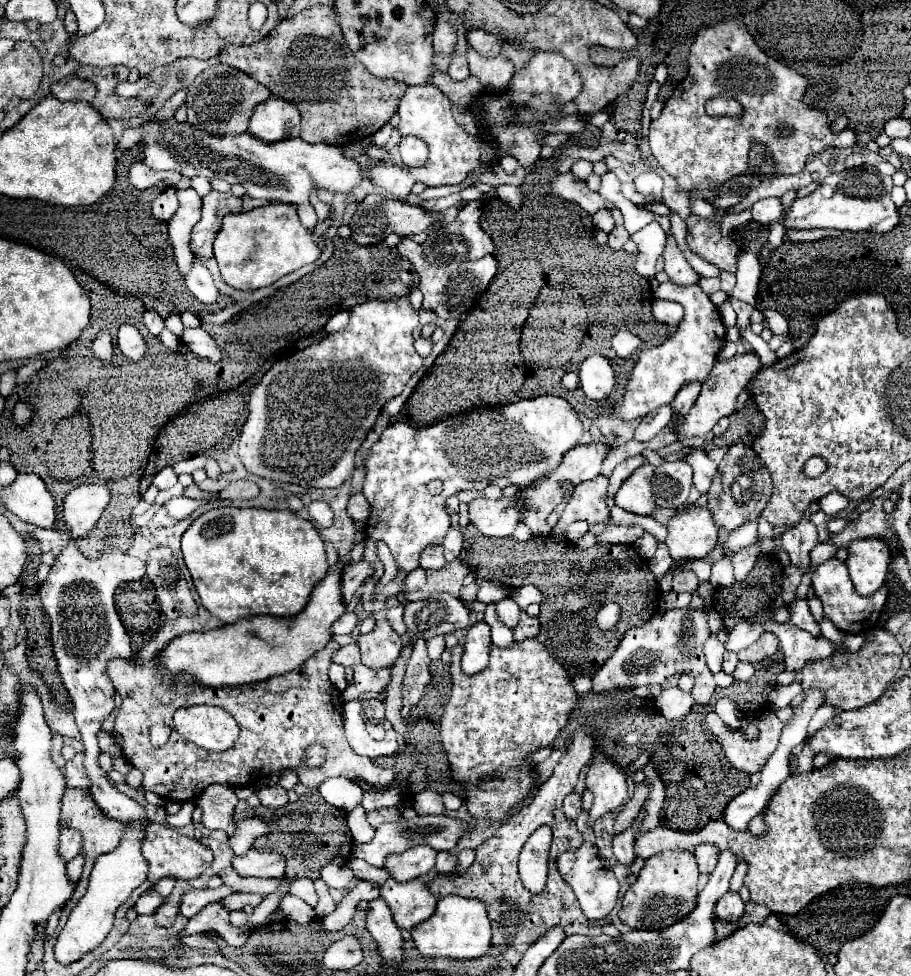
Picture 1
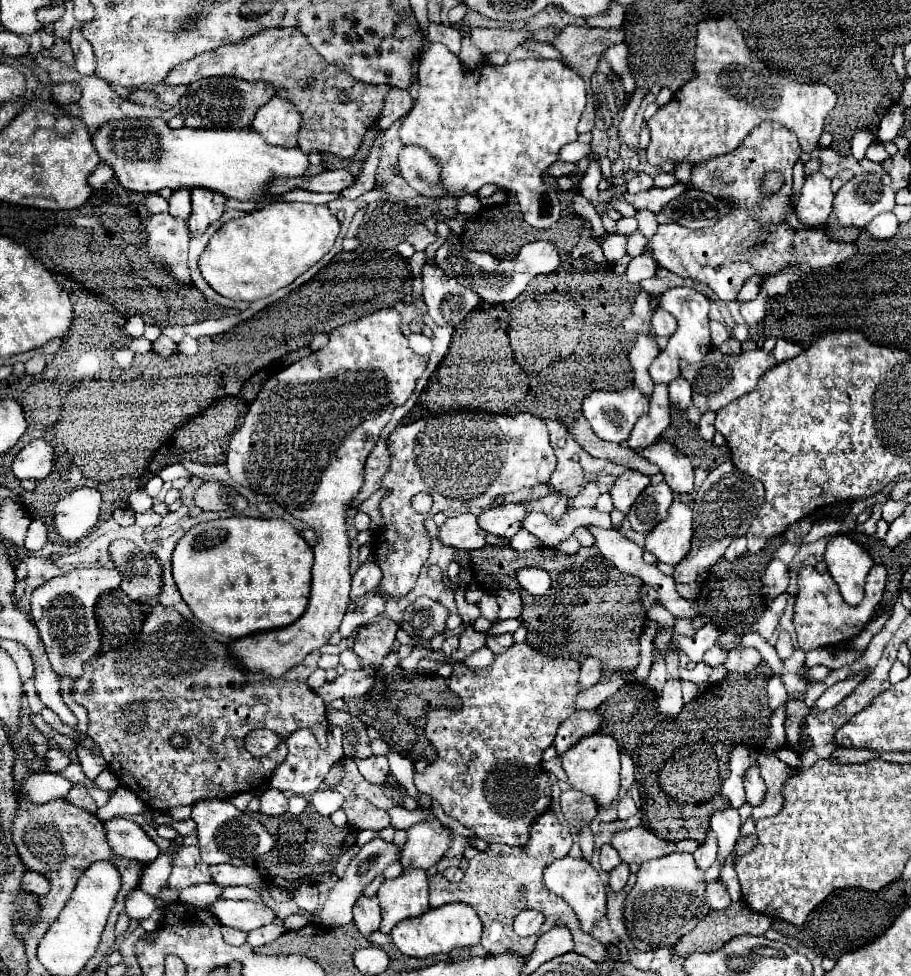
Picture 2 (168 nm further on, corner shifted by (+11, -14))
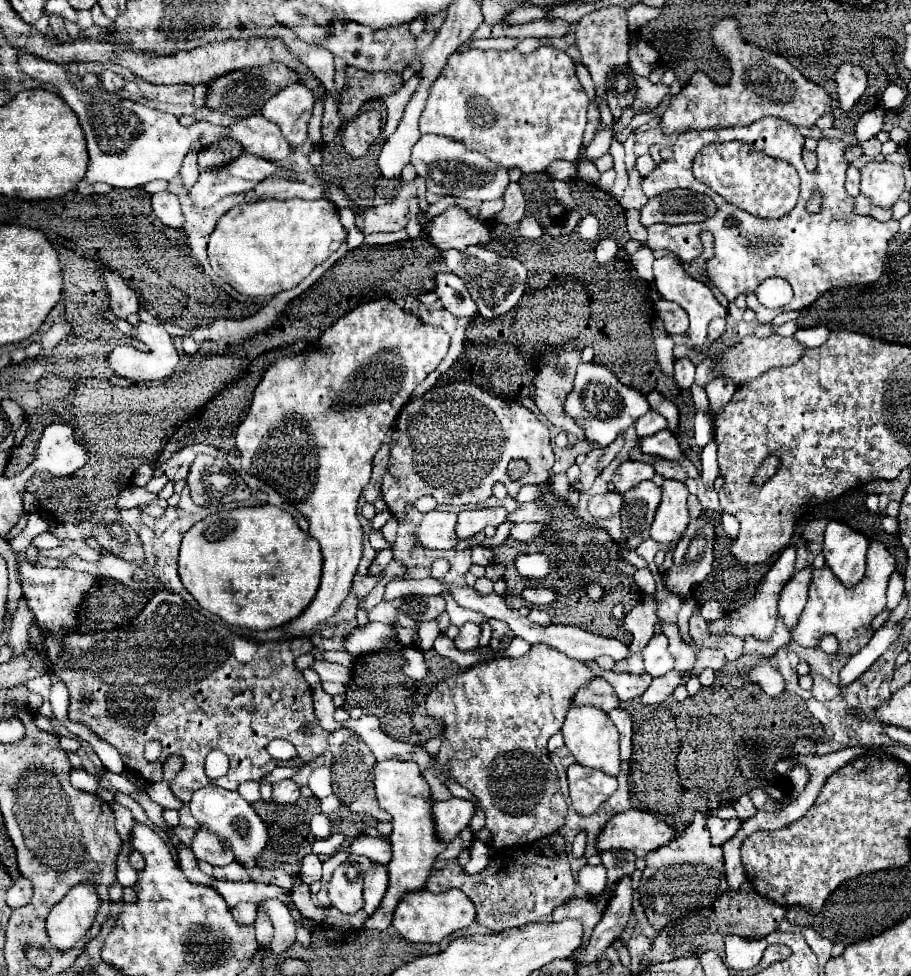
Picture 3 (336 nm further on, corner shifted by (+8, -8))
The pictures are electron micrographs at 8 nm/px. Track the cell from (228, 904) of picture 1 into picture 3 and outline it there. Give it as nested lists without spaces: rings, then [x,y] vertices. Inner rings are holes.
[[[258,912],[258,914],[256,914],[254,928],[256,928],[256,940],[258,940],[258,946],[266,948],[266,946],[270,944],[270,940],[272,940],[272,932],[274,932],[270,918],[268,918],[264,912]]]

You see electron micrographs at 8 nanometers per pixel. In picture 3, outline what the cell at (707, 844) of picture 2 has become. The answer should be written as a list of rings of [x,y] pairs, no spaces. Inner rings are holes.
[[[708,816],[708,830],[712,836],[712,844],[724,844],[740,830],[740,826],[742,826],[742,822],[738,818],[722,820],[718,816]]]

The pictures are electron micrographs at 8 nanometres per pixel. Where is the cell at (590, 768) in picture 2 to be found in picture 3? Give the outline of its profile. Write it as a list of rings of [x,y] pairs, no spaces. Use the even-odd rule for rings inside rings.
[[[570,702],[564,724],[562,724],[562,734],[564,734],[566,748],[576,758],[578,764],[600,768],[602,772],[608,772],[610,776],[618,776],[618,768],[620,768],[618,730],[604,710],[596,706],[578,706],[576,702]]]

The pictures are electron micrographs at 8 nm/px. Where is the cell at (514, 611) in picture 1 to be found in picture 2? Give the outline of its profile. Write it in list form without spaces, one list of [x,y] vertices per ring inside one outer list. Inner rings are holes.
[[[485,594],[477,606],[479,606],[483,618],[487,618],[491,622],[495,622],[499,618],[499,606],[497,606],[497,600],[493,594]]]

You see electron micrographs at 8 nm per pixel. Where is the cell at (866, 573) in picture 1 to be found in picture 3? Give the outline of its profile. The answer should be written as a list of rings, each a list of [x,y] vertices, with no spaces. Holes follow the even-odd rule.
[[[830,522],[826,526],[822,554],[826,558],[826,566],[846,588],[852,588],[864,576],[866,548],[868,540],[850,526],[842,522]]]

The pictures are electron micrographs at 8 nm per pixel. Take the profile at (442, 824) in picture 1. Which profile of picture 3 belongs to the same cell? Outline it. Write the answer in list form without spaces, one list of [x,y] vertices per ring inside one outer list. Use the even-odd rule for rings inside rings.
[[[362,858],[360,862],[344,862],[334,870],[328,882],[328,898],[332,908],[338,908],[342,914],[356,914],[358,910],[362,910],[364,900],[360,892],[366,870],[366,858]]]

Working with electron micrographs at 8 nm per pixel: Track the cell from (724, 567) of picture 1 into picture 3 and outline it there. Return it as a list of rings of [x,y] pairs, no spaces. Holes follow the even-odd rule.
[[[722,514],[722,528],[724,528],[724,532],[730,536],[730,538],[734,538],[736,536],[736,532],[740,530],[740,526],[736,524],[736,518],[734,516],[730,516],[730,514]]]

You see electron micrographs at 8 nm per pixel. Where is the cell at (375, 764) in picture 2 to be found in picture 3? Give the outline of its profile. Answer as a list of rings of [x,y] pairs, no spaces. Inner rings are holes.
[[[388,758],[384,762],[378,762],[374,768],[374,786],[376,786],[376,796],[378,804],[382,810],[392,814],[392,826],[394,832],[390,836],[392,844],[392,860],[388,864],[388,874],[390,874],[390,884],[386,890],[384,900],[380,902],[380,908],[368,920],[364,922],[364,928],[368,930],[384,930],[392,924],[392,914],[396,904],[406,892],[420,890],[424,888],[432,864],[436,856],[446,848],[446,844],[436,836],[436,824],[434,824],[434,814],[432,814],[432,796],[430,788],[414,760],[398,760],[398,758]]]

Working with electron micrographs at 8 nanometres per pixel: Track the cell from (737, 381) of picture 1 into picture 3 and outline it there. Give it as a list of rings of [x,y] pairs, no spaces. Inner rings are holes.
[[[746,336],[740,344],[736,344],[734,348],[730,348],[724,358],[718,362],[718,374],[720,376],[728,376],[732,378],[738,386],[754,380],[756,376],[760,376],[762,372],[774,368],[774,366],[788,366],[794,364],[796,360],[802,358],[802,354],[806,352],[806,346],[800,344],[796,338],[782,338],[782,336],[768,336],[768,338],[756,338],[756,336]]]

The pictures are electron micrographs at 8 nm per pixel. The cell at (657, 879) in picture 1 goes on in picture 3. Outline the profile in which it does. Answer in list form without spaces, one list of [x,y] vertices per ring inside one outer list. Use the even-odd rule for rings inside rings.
[[[700,812],[694,816],[694,822],[676,836],[676,840],[652,850],[646,856],[646,868],[642,872],[642,882],[638,888],[646,916],[652,926],[656,926],[656,930],[694,912],[696,908],[712,904],[726,890],[728,882],[724,874],[722,846],[714,846],[710,842],[706,816]]]

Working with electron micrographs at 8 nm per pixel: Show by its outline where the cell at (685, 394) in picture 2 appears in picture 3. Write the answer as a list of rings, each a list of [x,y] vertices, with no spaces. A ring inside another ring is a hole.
[[[678,358],[674,362],[674,378],[682,388],[690,388],[690,384],[694,382],[694,364],[690,362],[690,358]]]

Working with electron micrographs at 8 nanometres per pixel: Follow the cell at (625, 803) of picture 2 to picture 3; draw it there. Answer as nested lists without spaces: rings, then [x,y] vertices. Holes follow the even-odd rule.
[[[570,764],[566,774],[570,784],[570,800],[582,816],[596,812],[596,808],[618,788],[618,780],[614,776],[582,764]]]

